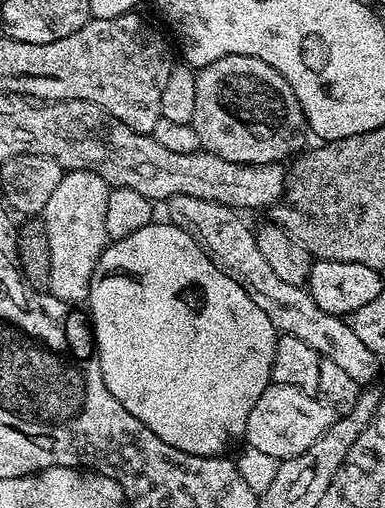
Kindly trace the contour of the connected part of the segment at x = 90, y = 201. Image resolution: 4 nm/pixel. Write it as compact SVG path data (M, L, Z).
M87 170L65 171L56 184L56 192L48 196L44 221L48 228L48 245L52 248L52 280L49 293L67 304L85 303L90 296L90 285L96 264L106 251L108 239L104 215L112 187L96 172Z

